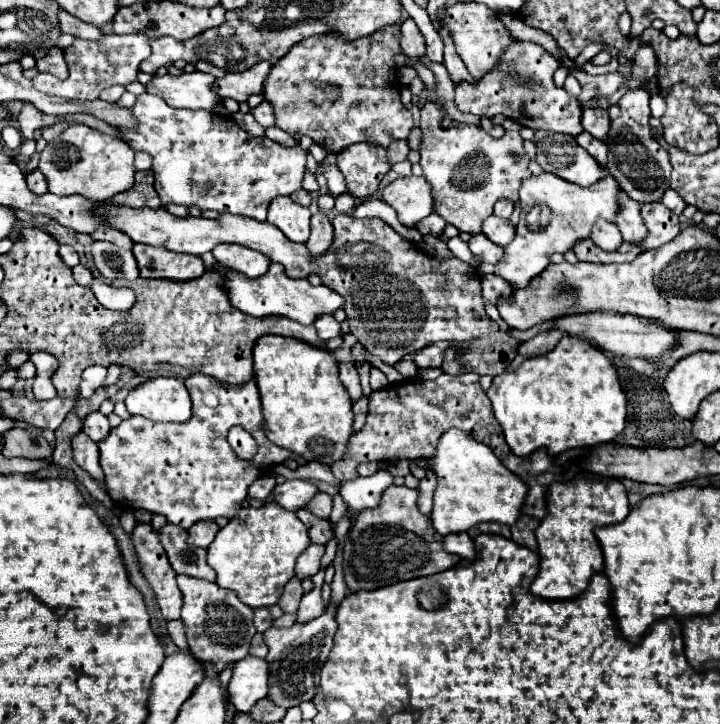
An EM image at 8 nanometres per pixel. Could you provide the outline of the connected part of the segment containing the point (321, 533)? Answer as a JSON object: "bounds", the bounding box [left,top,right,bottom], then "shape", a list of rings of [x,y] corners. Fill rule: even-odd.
{"bounds":[296,509,334,545],"shape":[[[308,509],[296,511],[296,517],[308,527],[308,533],[310,533],[312,543],[316,543],[316,545],[326,545],[330,539],[334,539],[334,529],[330,527],[330,521],[314,517]]]}

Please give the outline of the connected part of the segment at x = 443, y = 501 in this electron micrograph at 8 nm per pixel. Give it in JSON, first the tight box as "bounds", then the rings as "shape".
{"bounds":[430,429,528,535],"shape":[[[460,429],[446,431],[436,445],[430,469],[438,477],[430,523],[440,535],[462,533],[482,521],[516,523],[528,487],[498,461],[490,447],[474,441],[468,433]]]}

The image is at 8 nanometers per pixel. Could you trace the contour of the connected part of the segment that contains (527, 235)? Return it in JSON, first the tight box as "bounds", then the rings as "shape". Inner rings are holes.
{"bounds":[494,173,618,289],"shape":[[[554,173],[530,175],[520,187],[520,223],[516,225],[514,241],[504,249],[504,257],[494,265],[494,275],[500,275],[512,289],[526,287],[528,281],[540,275],[550,263],[552,253],[564,253],[576,241],[590,235],[596,219],[614,221],[618,213],[618,183],[610,173],[590,187],[570,185]]]}

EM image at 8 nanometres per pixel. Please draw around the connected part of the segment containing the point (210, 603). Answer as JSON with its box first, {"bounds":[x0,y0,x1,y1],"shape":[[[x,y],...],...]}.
{"bounds":[178,575,256,673],"shape":[[[178,575],[178,589],[184,595],[180,619],[186,629],[190,653],[202,663],[214,663],[218,673],[224,671],[228,665],[234,665],[236,661],[244,659],[248,655],[250,641],[256,635],[256,629],[252,625],[252,609],[244,605],[232,591],[222,589],[216,583],[204,579]]]}

